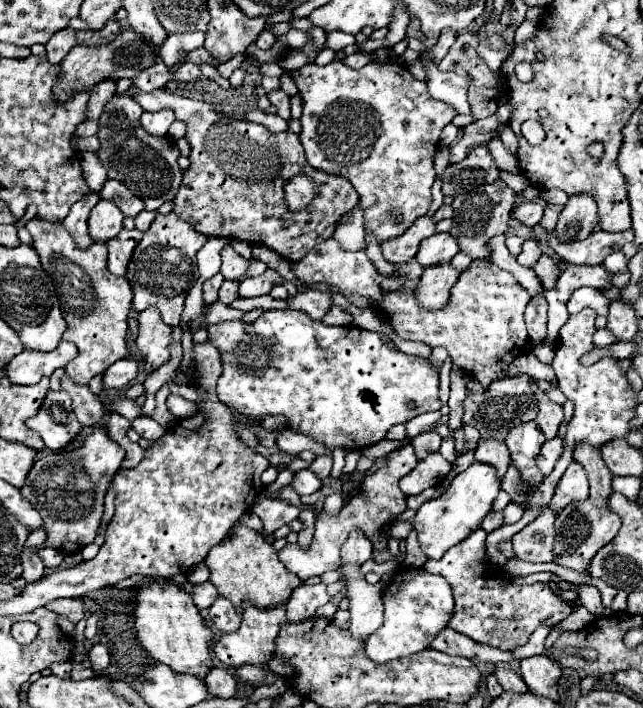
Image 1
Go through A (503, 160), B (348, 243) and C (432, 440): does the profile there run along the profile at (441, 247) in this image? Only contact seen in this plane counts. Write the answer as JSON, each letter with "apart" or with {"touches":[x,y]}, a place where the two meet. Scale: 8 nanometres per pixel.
{"A":"apart","B":"apart","C":"apart"}

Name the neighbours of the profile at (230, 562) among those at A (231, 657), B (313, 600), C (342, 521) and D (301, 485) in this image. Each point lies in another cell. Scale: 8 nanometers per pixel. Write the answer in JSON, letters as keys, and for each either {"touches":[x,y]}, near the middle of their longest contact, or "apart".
{"A":{"touches":[259,606]},"B":{"touches":[292,590]},"C":{"touches":[286,568]},"D":"apart"}

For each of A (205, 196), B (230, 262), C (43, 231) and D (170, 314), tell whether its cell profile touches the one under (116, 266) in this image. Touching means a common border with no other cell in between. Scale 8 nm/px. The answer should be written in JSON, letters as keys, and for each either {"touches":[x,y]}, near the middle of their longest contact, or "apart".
{"A":"apart","B":"apart","C":{"touches":[107,265]},"D":{"touches":[131,253]}}

